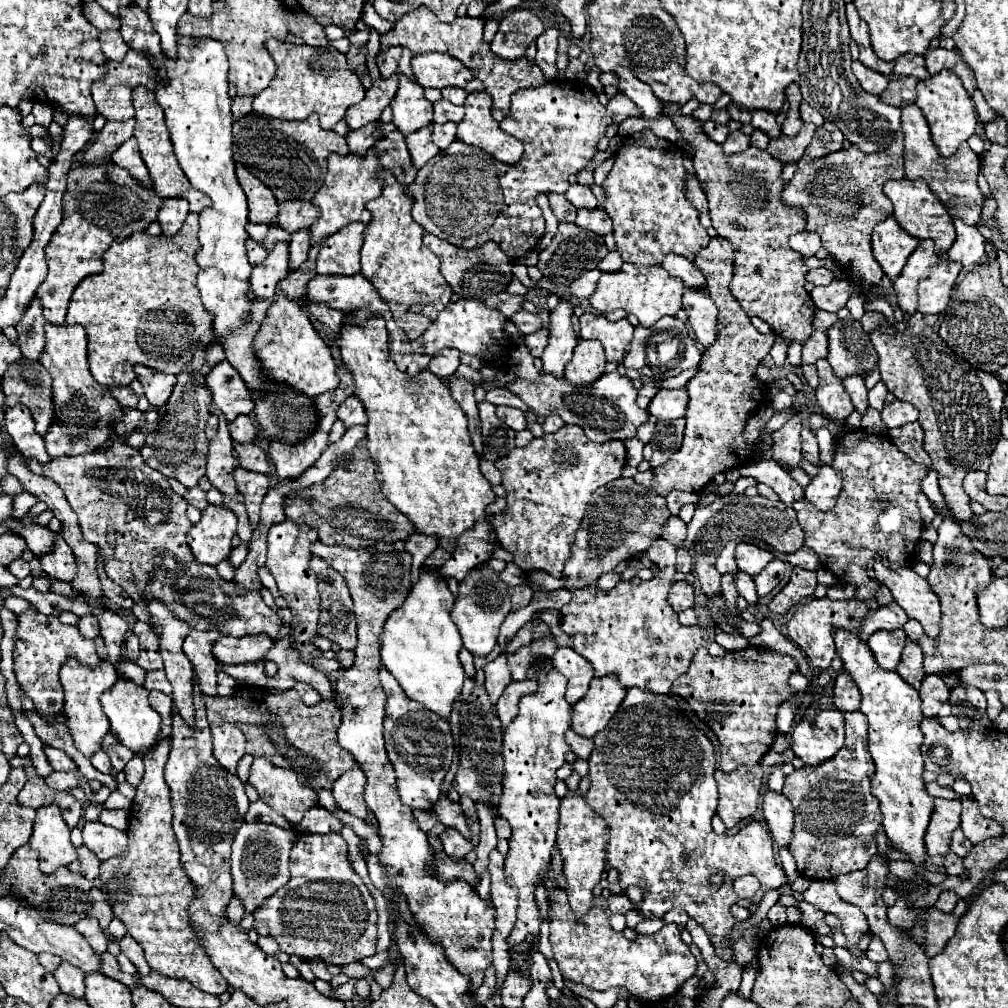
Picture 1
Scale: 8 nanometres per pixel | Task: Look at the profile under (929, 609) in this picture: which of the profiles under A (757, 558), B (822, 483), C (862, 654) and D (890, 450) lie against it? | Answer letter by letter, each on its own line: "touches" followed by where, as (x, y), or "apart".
A: apart
B: apart
C: apart
D: touches (879, 580)

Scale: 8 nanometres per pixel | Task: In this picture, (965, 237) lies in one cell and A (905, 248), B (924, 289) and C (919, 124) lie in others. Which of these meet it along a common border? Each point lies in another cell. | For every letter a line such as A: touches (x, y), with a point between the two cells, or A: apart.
A: apart
B: touches (956, 261)
C: touches (965, 221)

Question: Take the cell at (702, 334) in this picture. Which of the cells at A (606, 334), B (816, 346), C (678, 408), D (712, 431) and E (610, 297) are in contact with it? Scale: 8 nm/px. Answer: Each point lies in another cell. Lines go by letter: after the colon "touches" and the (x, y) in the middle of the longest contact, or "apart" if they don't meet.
A: apart
B: apart
C: apart
D: touches (716, 317)
E: touches (682, 297)

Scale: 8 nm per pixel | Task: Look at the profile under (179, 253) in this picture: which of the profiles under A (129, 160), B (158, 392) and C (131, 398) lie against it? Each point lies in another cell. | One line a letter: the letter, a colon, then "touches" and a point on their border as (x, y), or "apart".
A: apart
B: touches (152, 368)
C: touches (119, 385)

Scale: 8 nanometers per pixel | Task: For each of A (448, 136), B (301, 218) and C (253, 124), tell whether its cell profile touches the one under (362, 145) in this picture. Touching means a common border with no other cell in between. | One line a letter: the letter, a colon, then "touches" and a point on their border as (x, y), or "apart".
A: apart
B: apart
C: touches (347, 143)

